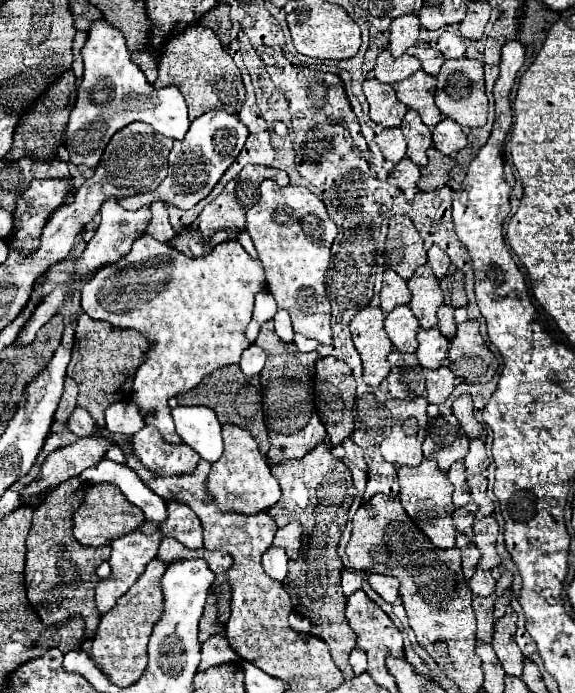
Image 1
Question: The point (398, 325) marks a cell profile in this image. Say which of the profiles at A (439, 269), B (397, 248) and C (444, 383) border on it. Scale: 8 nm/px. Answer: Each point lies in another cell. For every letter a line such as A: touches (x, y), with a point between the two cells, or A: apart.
A: apart
B: apart
C: apart

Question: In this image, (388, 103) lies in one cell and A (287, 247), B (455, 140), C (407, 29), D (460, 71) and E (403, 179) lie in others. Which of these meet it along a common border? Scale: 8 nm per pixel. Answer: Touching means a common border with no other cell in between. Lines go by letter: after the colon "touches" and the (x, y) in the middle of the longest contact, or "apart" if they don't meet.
A: apart
B: apart
C: apart
D: apart
E: apart

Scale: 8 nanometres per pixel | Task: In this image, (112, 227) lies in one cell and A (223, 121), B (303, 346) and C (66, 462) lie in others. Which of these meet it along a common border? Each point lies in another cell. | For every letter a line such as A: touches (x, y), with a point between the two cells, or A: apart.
A: touches (129, 209)
B: apart
C: apart

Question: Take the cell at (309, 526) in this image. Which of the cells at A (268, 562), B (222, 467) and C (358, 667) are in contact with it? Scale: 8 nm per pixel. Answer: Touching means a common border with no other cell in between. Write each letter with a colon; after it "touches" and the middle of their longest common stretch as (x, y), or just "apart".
A: touches (287, 570)
B: touches (278, 485)
C: touches (349, 662)

